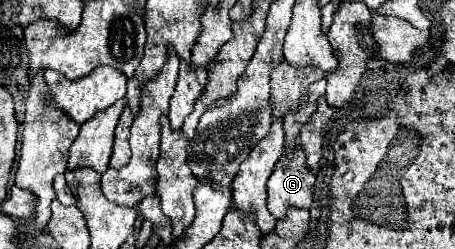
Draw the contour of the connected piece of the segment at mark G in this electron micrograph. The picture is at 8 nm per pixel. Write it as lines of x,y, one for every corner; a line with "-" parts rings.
297,146
293,158
281,156
281,160
273,168
273,174
267,180
269,212
277,220
281,220
287,212
287,206
309,210
309,206
313,204
313,186
315,176
307,168
303,148

